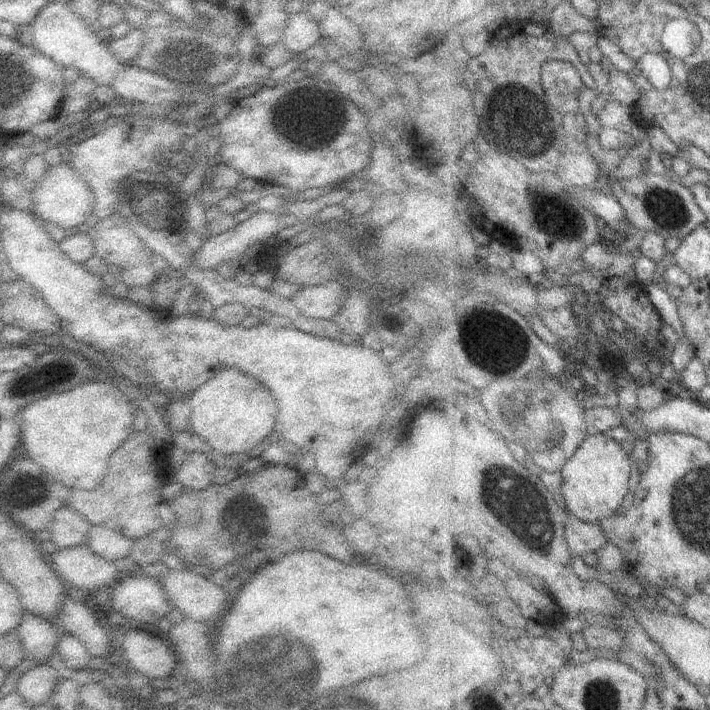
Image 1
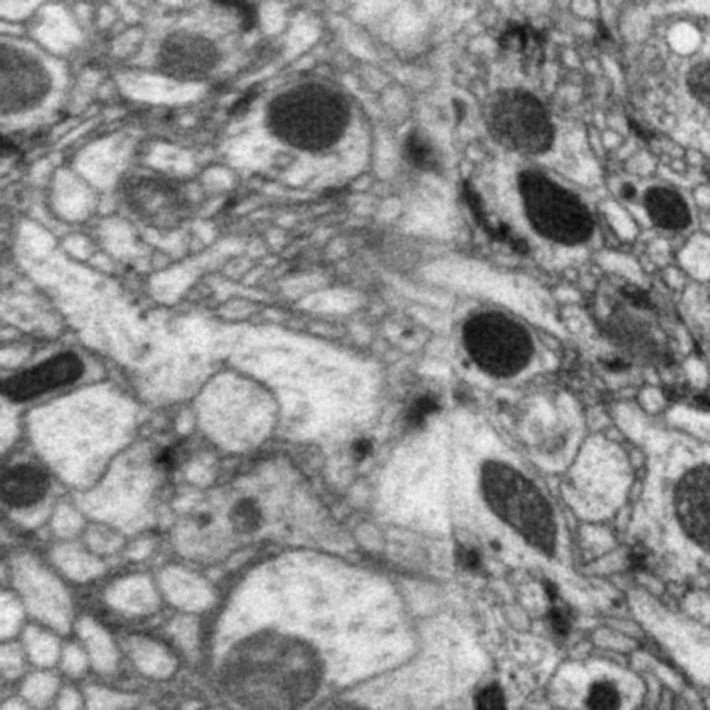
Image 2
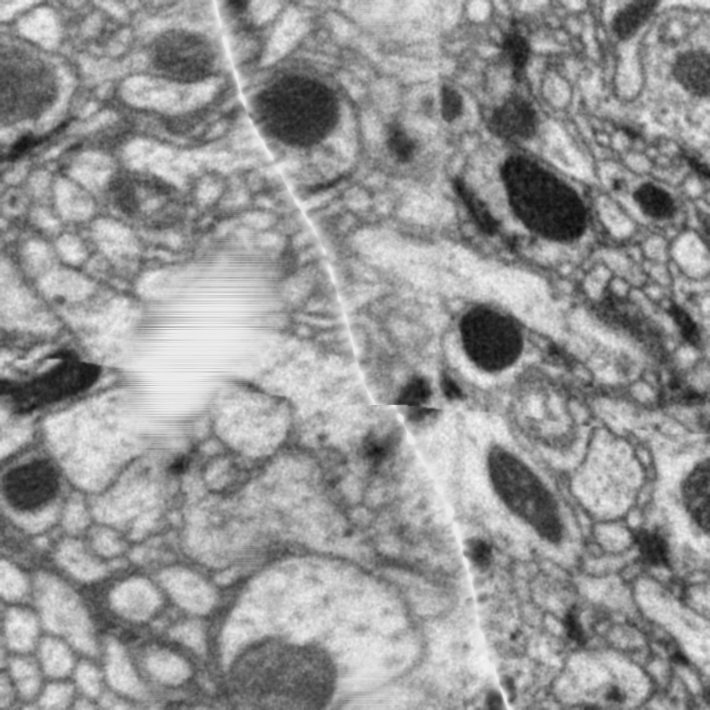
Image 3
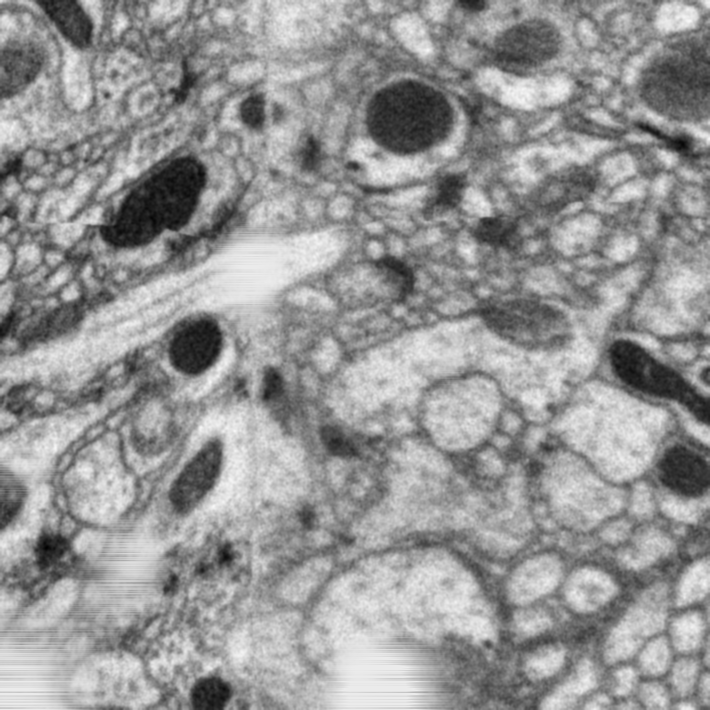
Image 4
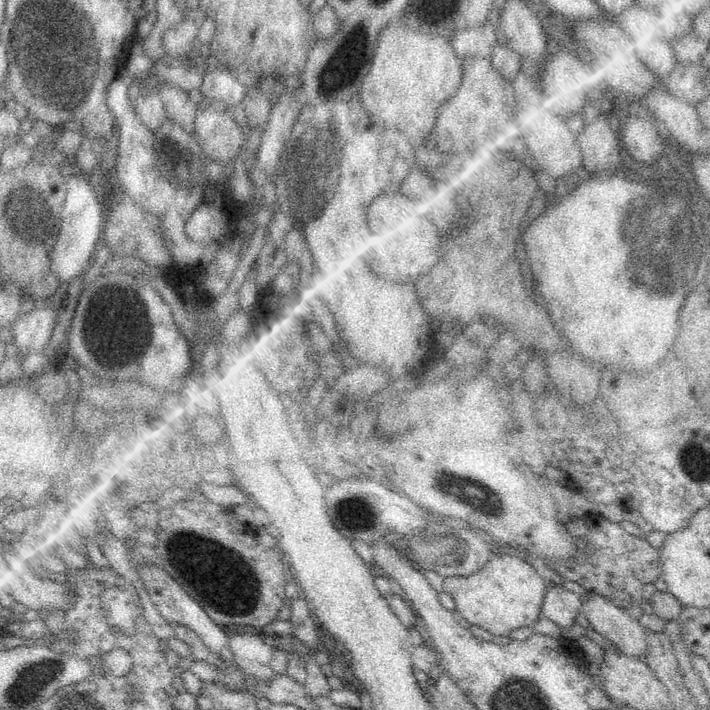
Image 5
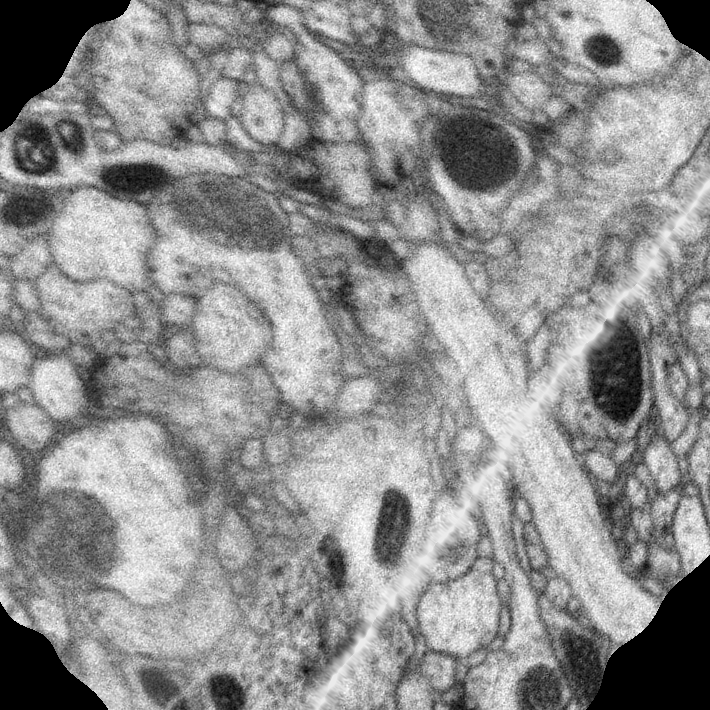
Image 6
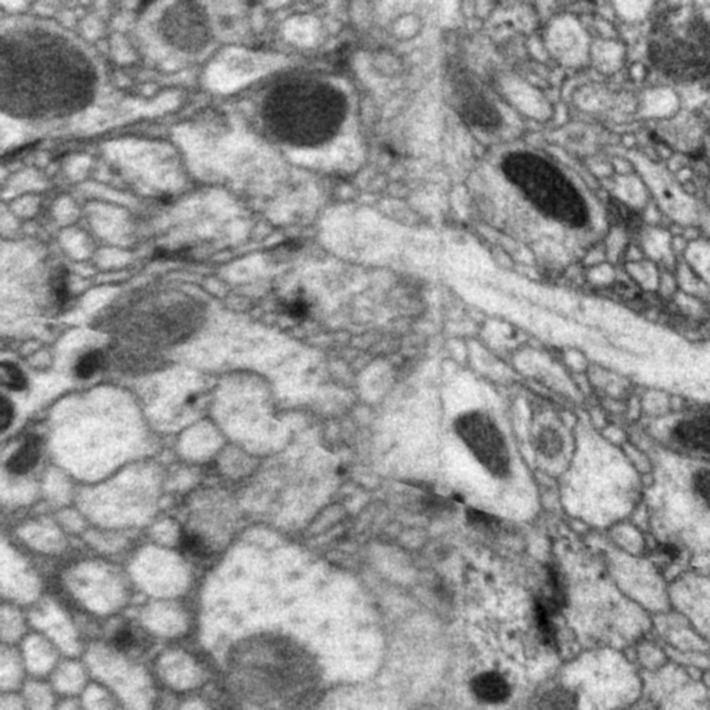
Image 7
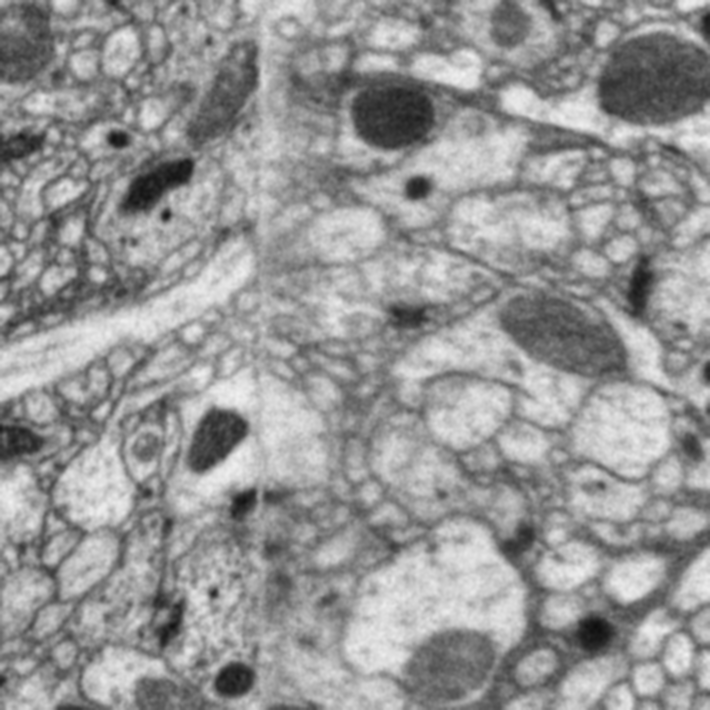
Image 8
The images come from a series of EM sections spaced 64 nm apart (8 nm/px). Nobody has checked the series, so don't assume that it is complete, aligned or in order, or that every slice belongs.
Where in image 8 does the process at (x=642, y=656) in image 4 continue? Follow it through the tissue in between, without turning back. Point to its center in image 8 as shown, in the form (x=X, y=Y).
(x=647, y=678)

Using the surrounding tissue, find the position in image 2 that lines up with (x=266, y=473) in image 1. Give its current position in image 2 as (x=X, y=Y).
(x=266, y=473)

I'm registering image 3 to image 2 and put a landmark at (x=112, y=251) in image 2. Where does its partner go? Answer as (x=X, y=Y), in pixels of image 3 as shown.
(x=104, y=255)

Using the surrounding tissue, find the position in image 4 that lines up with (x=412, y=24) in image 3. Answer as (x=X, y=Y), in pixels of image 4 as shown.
(x=293, y=30)

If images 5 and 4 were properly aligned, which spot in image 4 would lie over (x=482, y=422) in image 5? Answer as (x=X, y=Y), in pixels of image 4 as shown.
(x=271, y=481)

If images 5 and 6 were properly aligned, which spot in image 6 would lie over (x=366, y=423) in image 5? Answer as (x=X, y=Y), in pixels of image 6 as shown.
(x=394, y=411)

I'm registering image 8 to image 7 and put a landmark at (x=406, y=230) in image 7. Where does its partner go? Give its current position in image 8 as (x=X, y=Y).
(x=292, y=234)

